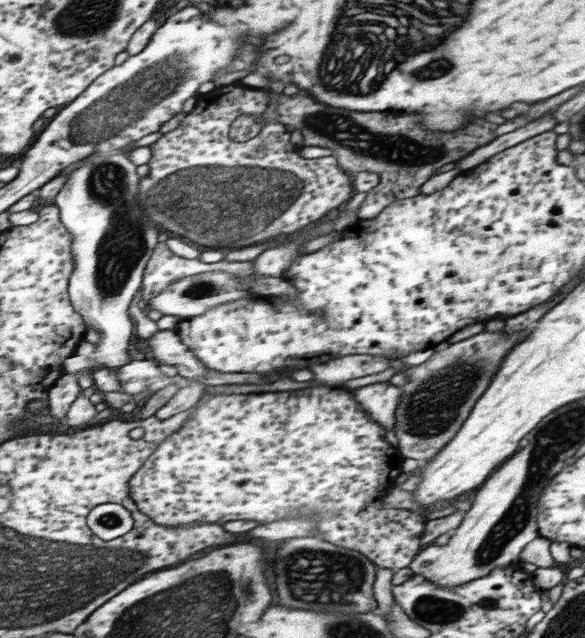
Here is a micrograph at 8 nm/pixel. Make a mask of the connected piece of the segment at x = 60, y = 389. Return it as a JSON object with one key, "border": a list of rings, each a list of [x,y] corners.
{"border":[[[66,374],[54,383],[50,389],[49,401],[51,414],[65,421],[67,412],[71,409],[71,403],[81,394],[81,385],[79,385],[80,374]]]}

